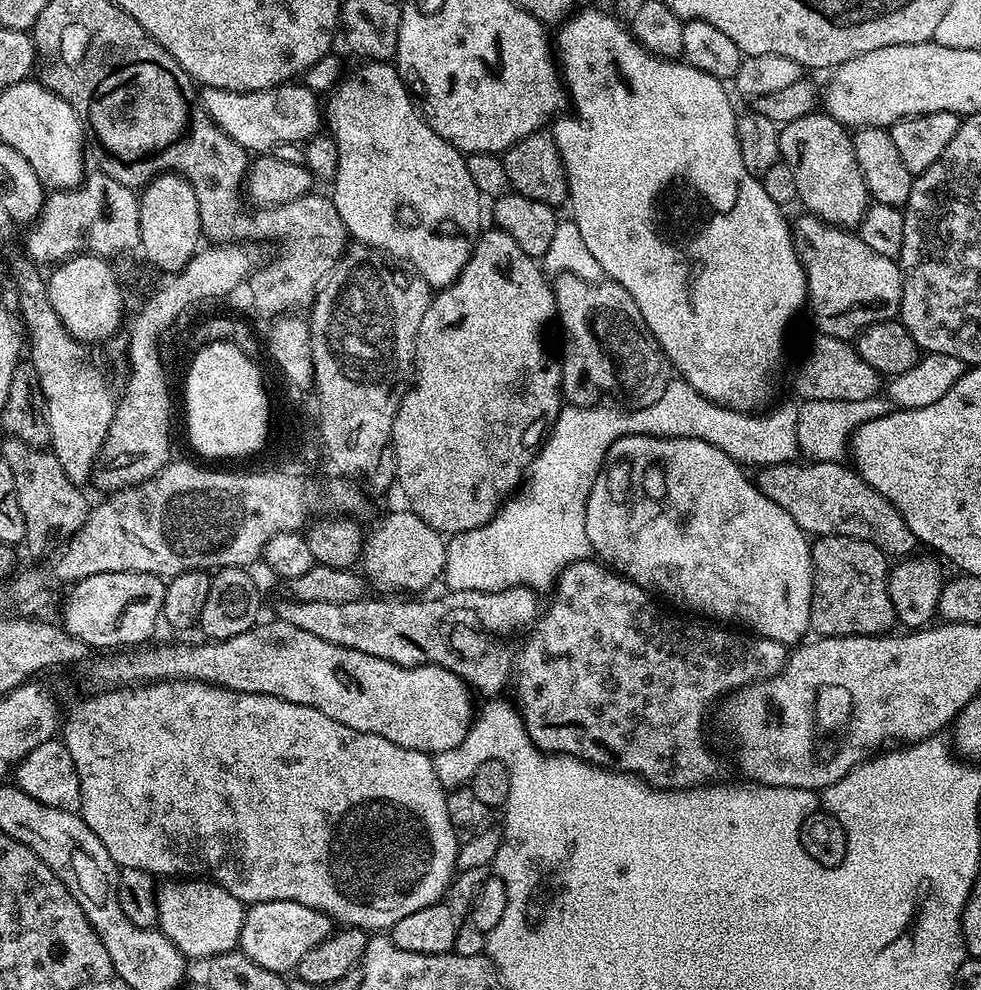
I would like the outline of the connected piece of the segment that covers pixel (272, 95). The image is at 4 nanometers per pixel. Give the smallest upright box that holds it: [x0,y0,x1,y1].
[198,82,322,154]

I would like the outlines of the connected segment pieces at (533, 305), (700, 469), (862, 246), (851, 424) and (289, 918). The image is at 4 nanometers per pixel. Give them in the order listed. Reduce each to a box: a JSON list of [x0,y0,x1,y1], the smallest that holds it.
[[392,227,562,534],[586,436,812,646],[790,214,904,341],[798,396,892,463],[239,902,334,973]]

